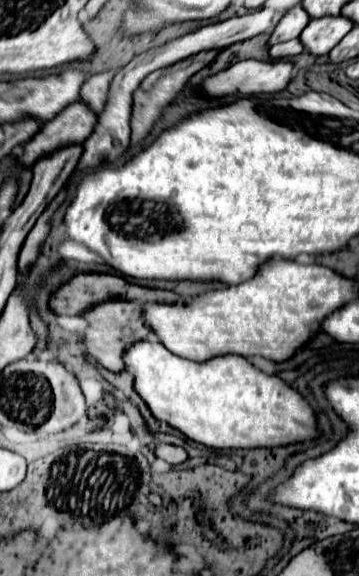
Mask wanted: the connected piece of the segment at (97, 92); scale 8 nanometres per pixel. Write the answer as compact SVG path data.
M113 71L99 73L99 75L89 77L81 87L81 101L85 105L91 105L91 109L95 109L97 115L99 115L99 111L103 111L103 103L107 101L111 77L113 77Z

